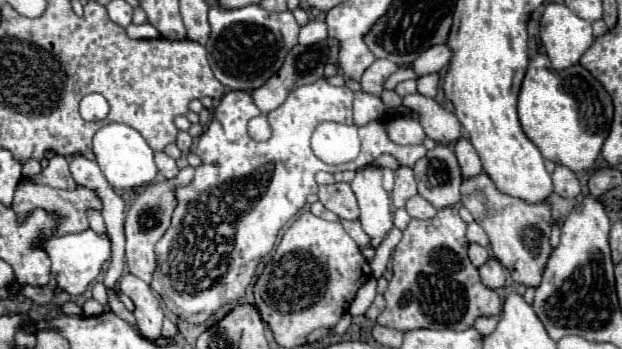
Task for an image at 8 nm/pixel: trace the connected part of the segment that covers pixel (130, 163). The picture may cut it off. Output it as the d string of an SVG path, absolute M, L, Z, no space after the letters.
M106 124L94 134L94 154L106 180L120 190L132 190L154 182L158 168L154 164L154 152L146 140L126 124Z

